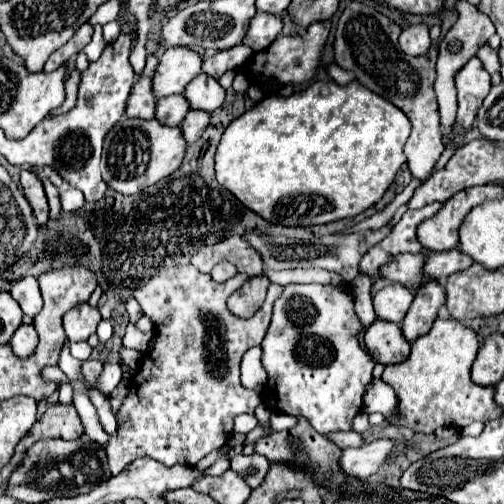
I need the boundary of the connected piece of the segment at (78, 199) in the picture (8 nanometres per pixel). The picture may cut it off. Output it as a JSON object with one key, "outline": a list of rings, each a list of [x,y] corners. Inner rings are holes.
{"outline":[[[66,188],[60,192],[60,200],[62,200],[62,210],[64,212],[72,212],[78,210],[84,204],[84,196],[76,190],[76,188]]]}

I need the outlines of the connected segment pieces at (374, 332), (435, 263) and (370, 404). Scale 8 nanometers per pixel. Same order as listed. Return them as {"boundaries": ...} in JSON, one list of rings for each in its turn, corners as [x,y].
{"boundaries":[[[[376,320],[366,330],[364,344],[366,344],[372,360],[380,362],[384,366],[400,364],[404,358],[410,356],[410,342],[402,336],[400,326],[392,324],[392,322]]],[[[458,248],[450,252],[434,252],[434,254],[426,254],[424,276],[428,276],[428,280],[440,282],[440,280],[446,280],[450,274],[462,272],[470,266],[472,266],[472,260],[464,256]]],[[[372,380],[366,394],[364,394],[364,408],[366,414],[380,412],[384,418],[396,416],[396,394],[392,394],[392,388],[382,380]]]]}

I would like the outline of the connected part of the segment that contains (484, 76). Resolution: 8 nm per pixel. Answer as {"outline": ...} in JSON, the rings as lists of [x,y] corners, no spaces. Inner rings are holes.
{"outline":[[[472,58],[456,74],[456,88],[458,88],[456,124],[462,124],[468,130],[476,118],[480,104],[490,92],[490,74],[486,72],[478,58]]]}

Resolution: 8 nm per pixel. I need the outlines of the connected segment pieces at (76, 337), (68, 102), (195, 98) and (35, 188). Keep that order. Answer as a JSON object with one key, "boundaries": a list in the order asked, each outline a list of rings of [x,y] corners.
{"boundaries":[[[[80,304],[64,314],[64,330],[70,342],[82,342],[88,340],[96,332],[96,326],[100,322],[100,312],[88,304]]],[[[72,70],[72,72],[68,74],[68,78],[66,78],[66,100],[64,100],[64,104],[62,104],[58,110],[54,110],[52,114],[62,114],[62,112],[68,112],[72,106],[76,106],[80,76],[82,76],[80,70]]],[[[206,74],[196,76],[184,92],[184,98],[188,100],[192,110],[204,110],[204,112],[214,112],[216,108],[222,106],[224,102],[224,88],[218,84],[218,80],[208,78]]],[[[22,170],[20,172],[20,186],[22,186],[26,200],[32,206],[32,212],[34,212],[38,224],[46,224],[48,222],[48,202],[46,202],[44,186],[42,186],[42,180],[38,178],[38,174],[32,170]]]]}

